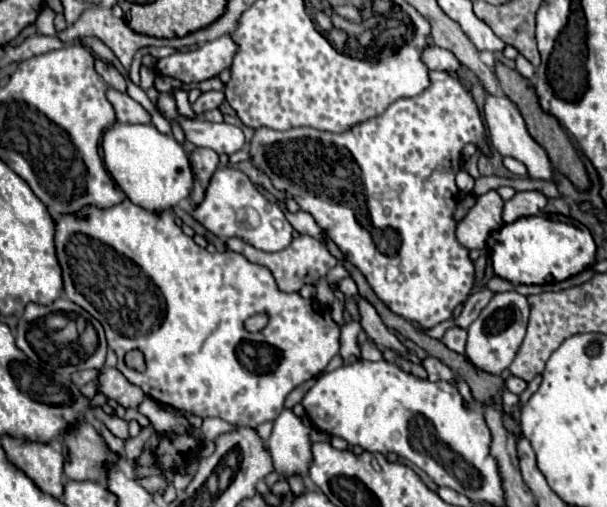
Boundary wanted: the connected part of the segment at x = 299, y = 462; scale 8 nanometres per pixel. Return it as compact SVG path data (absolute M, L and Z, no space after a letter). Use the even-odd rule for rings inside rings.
M288 408L280 412L274 420L272 436L268 440L268 450L272 454L276 472L280 474L302 474L310 466L310 426L304 426L302 420Z

